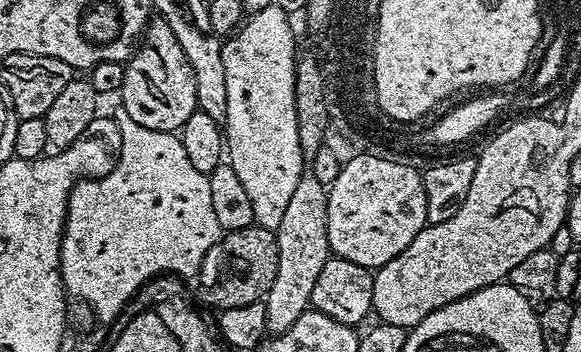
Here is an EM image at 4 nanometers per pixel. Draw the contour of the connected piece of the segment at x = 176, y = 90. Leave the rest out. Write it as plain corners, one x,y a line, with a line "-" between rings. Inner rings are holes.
153,18
146,24
139,47
125,64
119,99
120,107
128,116
135,118
139,126
160,132
176,133
185,125
187,118
198,111
191,62
187,62
183,46
179,46
178,39
171,34
171,26
167,26
165,20

